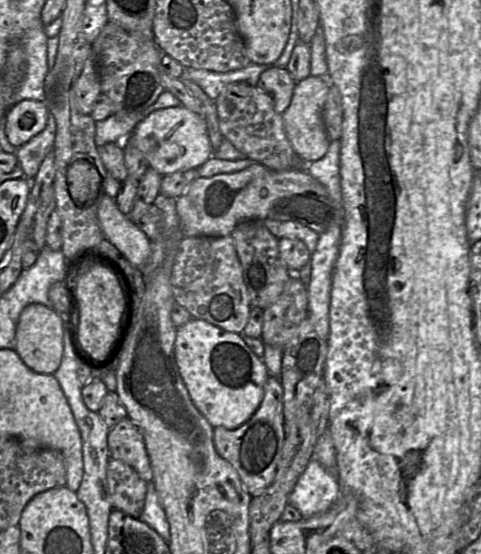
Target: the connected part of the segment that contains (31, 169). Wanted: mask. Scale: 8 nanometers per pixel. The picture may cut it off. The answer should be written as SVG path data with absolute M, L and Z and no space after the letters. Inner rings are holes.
M49 114L46 128L18 148L16 156L24 177L33 181L46 155L54 149L56 122Z

